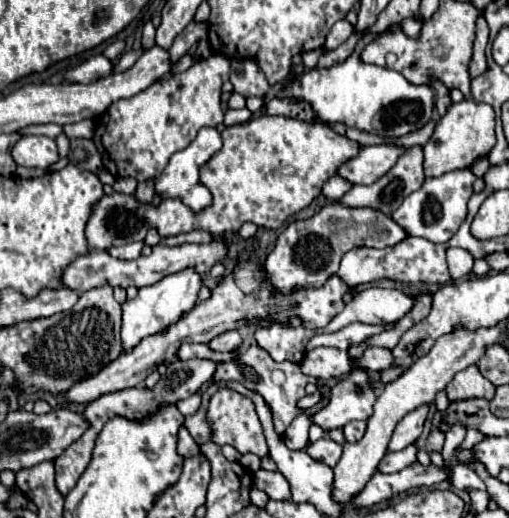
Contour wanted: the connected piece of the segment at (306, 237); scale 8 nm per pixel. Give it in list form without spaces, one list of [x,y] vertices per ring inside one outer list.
[[[339,203],[325,205],[313,217],[289,223],[285,227],[285,231],[277,237],[273,251],[263,263],[265,279],[269,281],[269,285],[273,285],[275,293],[293,293],[293,289],[321,287],[325,285],[325,281],[329,281],[329,277],[337,273],[345,249],[355,249],[361,245],[377,247],[377,243],[381,243],[381,247],[387,247],[403,241],[405,237],[407,233],[381,211],[369,207],[351,209]]]

